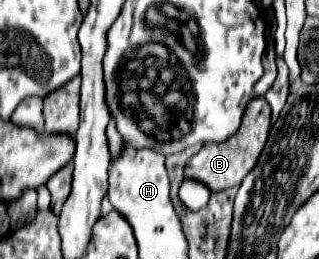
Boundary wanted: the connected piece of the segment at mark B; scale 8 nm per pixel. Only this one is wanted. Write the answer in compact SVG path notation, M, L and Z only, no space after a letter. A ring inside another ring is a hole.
M263 97L251 99L251 105L247 105L247 113L243 115L243 125L239 127L239 133L235 133L235 137L229 137L223 143L205 143L201 151L187 161L185 177L203 181L211 191L221 191L239 185L239 181L243 181L243 177L255 167L255 161L259 159L259 153L265 147L269 127L271 127L269 103Z

